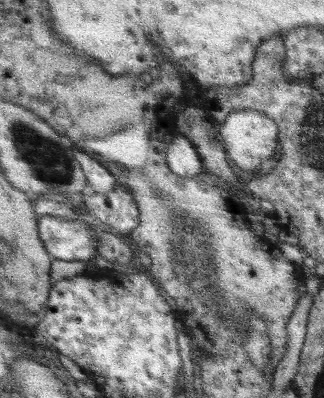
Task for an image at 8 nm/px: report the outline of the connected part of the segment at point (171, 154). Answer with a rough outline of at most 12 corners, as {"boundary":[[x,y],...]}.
{"boundary":[[171,135],[167,167],[180,177],[204,170],[195,144]]}

